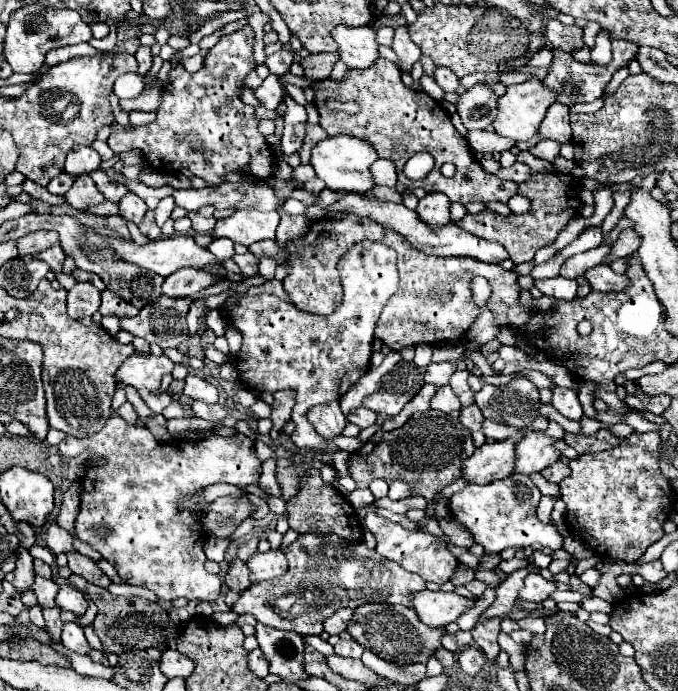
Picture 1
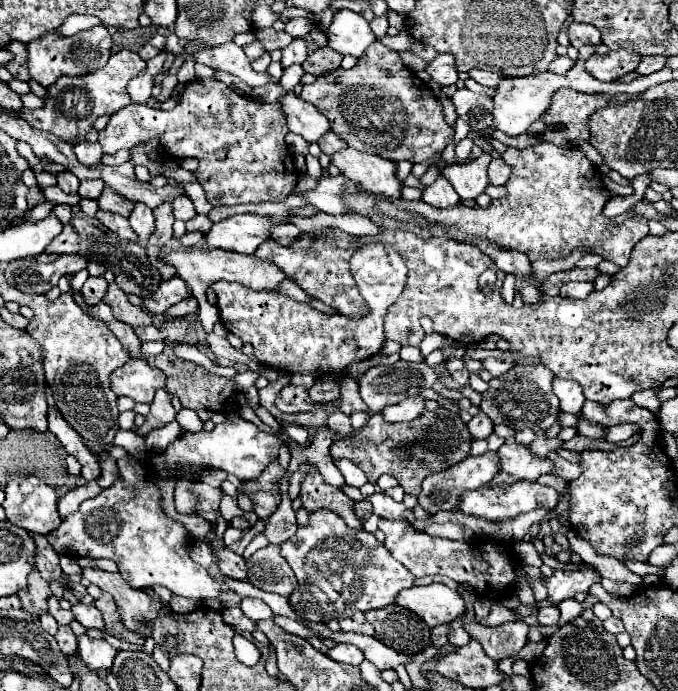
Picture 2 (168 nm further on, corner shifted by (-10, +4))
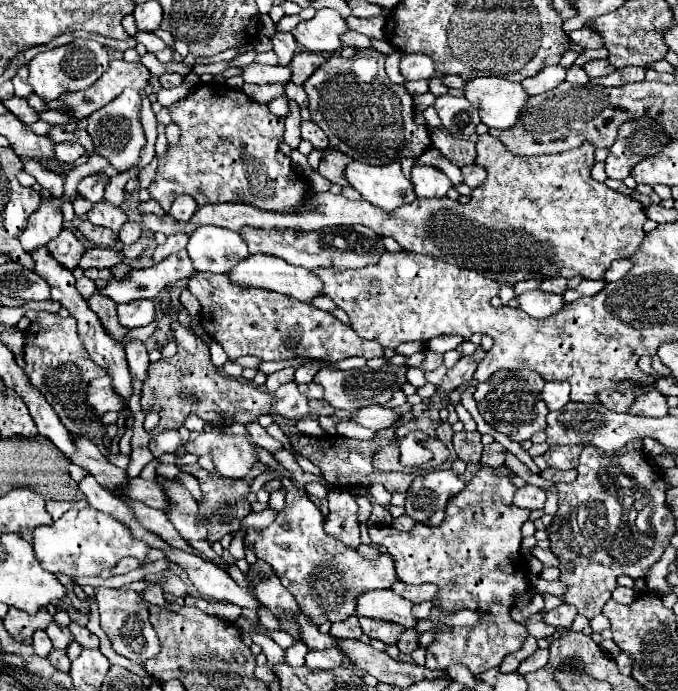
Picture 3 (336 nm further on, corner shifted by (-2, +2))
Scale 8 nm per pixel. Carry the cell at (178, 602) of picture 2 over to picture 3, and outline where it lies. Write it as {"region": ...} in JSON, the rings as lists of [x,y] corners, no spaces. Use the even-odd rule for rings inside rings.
{"region":[[[148,582],[148,588],[144,592],[140,592],[140,598],[146,604],[158,604],[158,606],[169,605],[169,602],[166,602],[166,598],[164,598],[164,594],[162,594],[160,584],[152,584],[152,582]]]}

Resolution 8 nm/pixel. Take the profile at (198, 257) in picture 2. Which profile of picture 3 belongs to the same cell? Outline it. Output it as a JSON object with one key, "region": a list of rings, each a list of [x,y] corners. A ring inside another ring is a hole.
{"region":[[[256,254],[250,256],[242,262],[236,264],[236,268],[232,270],[232,274],[228,274],[228,278],[234,284],[242,284],[242,286],[256,286],[256,288],[268,288],[274,290],[278,294],[302,300],[302,302],[310,302],[316,296],[322,296],[322,280],[312,272],[312,270],[304,270],[304,268],[296,268],[290,266],[288,262],[274,258],[274,256],[264,256],[264,254]]]}

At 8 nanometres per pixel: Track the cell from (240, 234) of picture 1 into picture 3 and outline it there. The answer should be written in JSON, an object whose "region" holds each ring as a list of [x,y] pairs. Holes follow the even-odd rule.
{"region":[[[216,226],[196,228],[186,250],[196,270],[212,274],[228,274],[240,260],[248,258],[248,248],[240,234]]]}

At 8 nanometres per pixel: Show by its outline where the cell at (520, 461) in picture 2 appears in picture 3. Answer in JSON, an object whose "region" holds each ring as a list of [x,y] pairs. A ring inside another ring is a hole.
{"region":[[[482,466],[480,472],[474,474],[474,478],[464,486],[464,492],[458,492],[456,498],[448,500],[446,504],[446,518],[440,526],[430,524],[416,524],[410,532],[400,532],[392,526],[380,526],[370,528],[370,538],[374,544],[384,546],[388,554],[394,560],[396,576],[398,580],[406,584],[436,584],[438,592],[432,598],[434,606],[442,610],[442,614],[454,614],[456,610],[474,610],[474,612],[486,612],[478,620],[474,628],[452,628],[438,624],[432,630],[436,632],[434,642],[426,648],[426,668],[432,670],[446,670],[450,664],[464,664],[470,668],[472,674],[482,674],[502,662],[502,658],[510,652],[516,652],[522,648],[524,640],[528,638],[528,632],[524,626],[516,624],[510,618],[510,610],[516,606],[518,600],[522,600],[530,592],[528,582],[528,570],[526,562],[520,556],[520,540],[522,540],[522,524],[528,520],[530,510],[516,508],[512,504],[516,486],[510,478],[494,476],[494,470],[490,466]]]}

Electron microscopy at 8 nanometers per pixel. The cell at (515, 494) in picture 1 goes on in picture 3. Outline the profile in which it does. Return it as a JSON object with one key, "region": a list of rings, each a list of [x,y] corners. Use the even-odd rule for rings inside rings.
{"region":[[[522,486],[516,490],[516,498],[514,498],[516,506],[520,508],[528,508],[528,510],[538,510],[538,508],[544,508],[544,502],[546,502],[546,494],[542,488],[536,488],[536,486]]]}

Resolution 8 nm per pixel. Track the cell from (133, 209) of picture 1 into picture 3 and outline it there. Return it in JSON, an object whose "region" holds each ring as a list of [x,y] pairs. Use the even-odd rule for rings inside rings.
{"region":[[[128,220],[120,230],[120,242],[122,244],[134,244],[140,238],[140,234],[142,234],[142,226],[138,222]]]}

